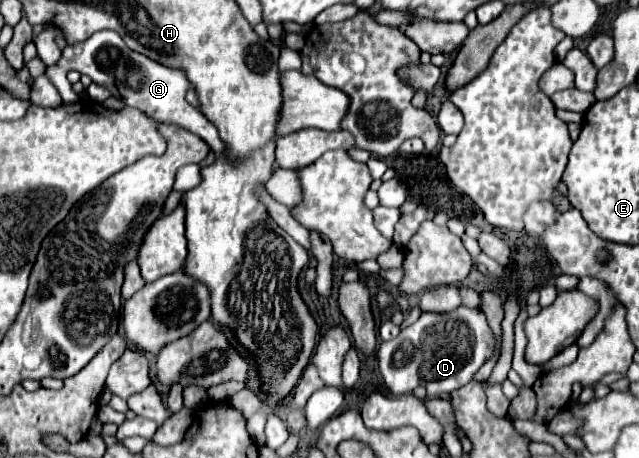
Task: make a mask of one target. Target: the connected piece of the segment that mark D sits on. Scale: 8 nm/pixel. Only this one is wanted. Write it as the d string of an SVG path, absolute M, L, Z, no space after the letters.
M458 307L458 311L450 311L446 315L422 313L420 319L416 323L412 323L410 327L402 329L402 333L396 339L384 341L380 345L378 365L380 365L384 385L392 397L410 395L416 387L422 385L422 387L426 387L428 397L444 397L446 399L452 391L464 387L472 379L472 375L490 359L492 353L494 353L494 337L486 323L484 313L468 309L468 307Z

